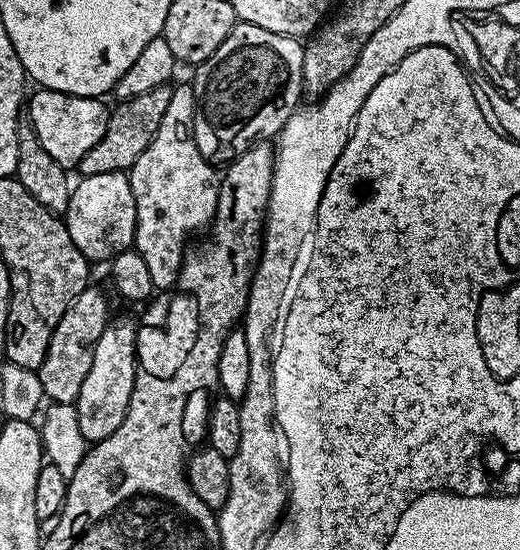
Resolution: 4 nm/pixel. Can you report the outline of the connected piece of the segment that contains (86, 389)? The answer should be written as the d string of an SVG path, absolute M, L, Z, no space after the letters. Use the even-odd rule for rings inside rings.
M119 317L116 321L115 318L108 320L101 339L97 339L97 347L93 351L93 367L89 367L89 375L85 375L85 383L81 383L81 395L77 395L74 403L84 442L94 443L109 439L109 435L113 435L113 431L121 427L121 419L125 419L129 411L137 360L136 332L136 322L131 322L127 317Z

